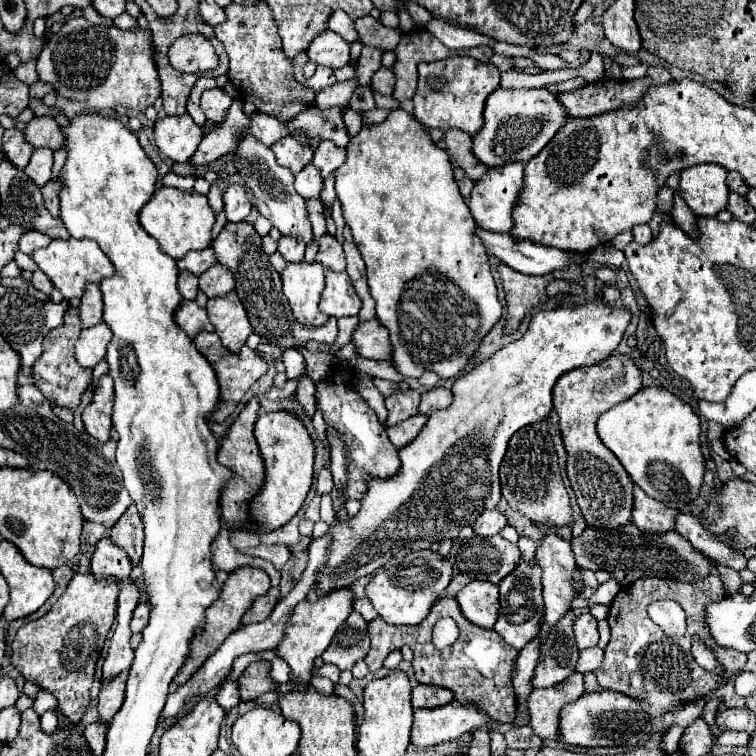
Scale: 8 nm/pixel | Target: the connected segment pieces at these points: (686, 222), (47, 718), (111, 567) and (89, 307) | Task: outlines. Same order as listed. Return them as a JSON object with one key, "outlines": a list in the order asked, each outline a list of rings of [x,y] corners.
{"outlines":[[[[676,190],[674,192],[674,206],[672,206],[672,218],[674,218],[674,222],[678,222],[680,224],[680,228],[682,230],[686,230],[686,232],[690,232],[692,236],[696,236],[696,216],[694,216],[694,212],[688,208],[688,204],[684,202],[684,198],[682,198],[682,194],[680,194],[680,190]]],[[[46,712],[46,714],[42,714],[42,716],[40,716],[40,726],[42,726],[42,732],[52,734],[52,732],[56,730],[56,726],[58,726],[58,718],[56,718],[56,714],[54,714],[54,712]]],[[[102,538],[96,544],[96,552],[92,556],[92,574],[94,578],[102,580],[102,578],[116,578],[116,580],[126,580],[132,578],[132,564],[126,556],[126,552],[122,552],[122,548],[114,546],[108,538]]],[[[88,284],[86,286],[86,296],[82,298],[82,306],[80,306],[80,320],[84,328],[96,326],[102,322],[102,314],[104,314],[104,302],[102,302],[102,292],[98,284]]]]}

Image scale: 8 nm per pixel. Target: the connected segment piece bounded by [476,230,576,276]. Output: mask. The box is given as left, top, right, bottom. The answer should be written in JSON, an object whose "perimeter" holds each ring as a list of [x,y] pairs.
{"perimeter":[[[486,230],[476,232],[480,240],[484,242],[486,250],[500,258],[506,266],[522,272],[522,274],[546,274],[554,270],[566,270],[570,266],[570,260],[576,256],[574,252],[564,252],[558,248],[538,246],[534,242],[514,242],[512,236],[506,234],[494,234]]]}

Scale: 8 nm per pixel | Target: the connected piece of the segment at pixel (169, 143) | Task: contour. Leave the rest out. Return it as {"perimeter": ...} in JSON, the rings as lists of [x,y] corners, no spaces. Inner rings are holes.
{"perimeter":[[[188,114],[166,116],[154,124],[154,140],[172,162],[190,162],[202,136],[202,128]]]}

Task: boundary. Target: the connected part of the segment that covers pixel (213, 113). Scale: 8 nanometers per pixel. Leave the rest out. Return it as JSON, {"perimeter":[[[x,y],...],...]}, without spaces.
{"perimeter":[[[210,88],[202,94],[202,110],[208,118],[208,122],[220,122],[224,112],[230,108],[232,104],[232,96],[228,96],[222,88]]]}

